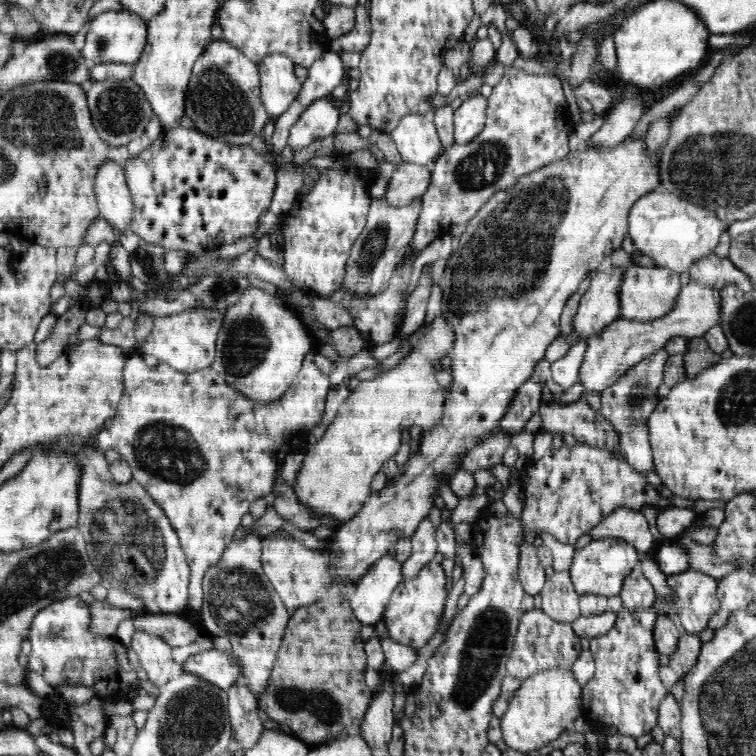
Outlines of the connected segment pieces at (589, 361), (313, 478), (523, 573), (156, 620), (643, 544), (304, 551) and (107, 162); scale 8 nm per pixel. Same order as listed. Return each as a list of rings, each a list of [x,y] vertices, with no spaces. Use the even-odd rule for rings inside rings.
[[[694,280],[682,287],[673,306],[661,318],[640,323],[618,318],[600,334],[587,337],[585,355],[579,368],[577,380],[582,382],[585,392],[602,392],[611,387],[629,367],[656,350],[664,349],[672,337],[700,337],[718,326],[722,320],[722,289],[702,286]]]
[[[444,315],[436,317],[430,320],[429,326],[417,340],[414,354],[408,356],[402,364],[394,366],[388,374],[382,374],[368,382],[362,380],[356,392],[351,392],[339,406],[333,422],[327,427],[322,438],[314,446],[308,446],[300,470],[296,474],[293,491],[301,504],[309,506],[316,515],[326,515],[330,519],[340,520],[340,523],[356,517],[370,497],[372,477],[404,446],[400,442],[402,430],[408,430],[410,426],[416,426],[424,432],[438,428],[446,406],[446,394],[438,381],[438,375],[434,374],[434,368],[440,358],[448,356],[448,352],[451,354],[456,344],[456,330],[451,322],[446,322]]]
[[[533,544],[520,546],[519,580],[525,594],[532,597],[541,594],[547,585],[545,568],[538,559],[538,552]]]
[[[146,611],[132,619],[135,629],[160,636],[171,647],[188,646],[196,642],[198,636],[205,634],[202,628],[188,624],[188,621],[176,614],[154,614]]]
[[[620,507],[606,516],[591,532],[592,541],[617,538],[635,544],[643,554],[652,553],[656,541],[642,511],[636,507]]]
[[[270,538],[262,548],[262,567],[272,587],[278,592],[286,608],[298,608],[316,603],[322,590],[332,588],[328,562],[316,552],[300,546],[294,538]]]
[[[104,159],[97,166],[93,180],[99,214],[114,230],[129,230],[132,215],[132,197],[125,178],[125,170],[115,159]]]

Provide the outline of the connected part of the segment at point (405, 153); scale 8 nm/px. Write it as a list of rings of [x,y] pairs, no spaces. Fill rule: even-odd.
[[[405,115],[389,135],[403,162],[429,165],[444,152],[436,125],[429,116]]]

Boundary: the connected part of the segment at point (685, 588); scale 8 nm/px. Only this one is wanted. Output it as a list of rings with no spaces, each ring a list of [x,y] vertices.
[[[689,570],[678,574],[668,576],[668,585],[676,593],[676,602],[674,604],[665,604],[661,598],[657,598],[657,607],[661,608],[661,613],[675,620],[688,634],[700,636],[700,632],[708,627],[710,616],[720,606],[717,598],[718,582],[709,574]]]

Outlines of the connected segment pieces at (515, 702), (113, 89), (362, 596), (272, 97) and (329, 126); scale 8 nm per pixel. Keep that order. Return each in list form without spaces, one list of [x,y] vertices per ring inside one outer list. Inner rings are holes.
[[[552,668],[537,671],[524,679],[514,691],[506,712],[499,718],[502,740],[512,750],[532,752],[556,740],[582,715],[582,686],[576,682],[574,670]]]
[[[131,79],[94,81],[85,87],[85,94],[96,132],[110,146],[127,146],[132,139],[140,138],[154,116],[144,91]]]
[[[386,554],[378,560],[353,587],[349,596],[352,612],[363,624],[376,625],[383,620],[394,590],[403,582],[401,564],[396,556]]]
[[[279,53],[270,54],[258,65],[261,81],[261,102],[272,118],[284,115],[297,100],[301,83],[294,72],[294,63]]]
[[[324,96],[323,98],[316,100],[311,106],[308,106],[308,108],[304,110],[300,119],[290,127],[287,140],[287,144],[290,145],[290,148],[293,148],[296,151],[302,150],[302,148],[306,148],[306,146],[312,144],[312,142],[330,136],[330,134],[336,130],[336,125],[342,115],[332,104],[334,101],[339,100],[335,99],[334,96],[331,100],[328,99],[328,96]]]

